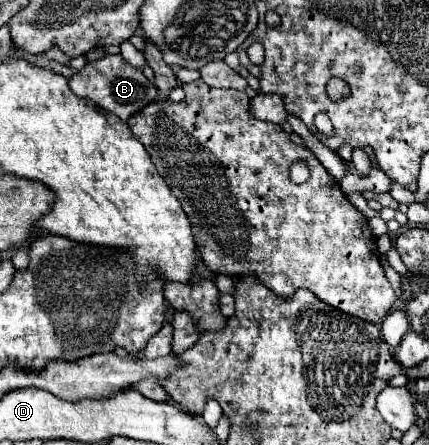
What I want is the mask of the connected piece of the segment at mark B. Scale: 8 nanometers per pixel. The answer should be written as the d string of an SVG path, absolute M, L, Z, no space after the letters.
M106 54L100 60L88 62L80 72L76 72L68 80L70 90L78 98L92 100L96 106L100 106L106 112L116 114L120 120L128 120L134 112L142 110L146 104L156 100L156 86L142 74L142 70L130 66L120 54Z

